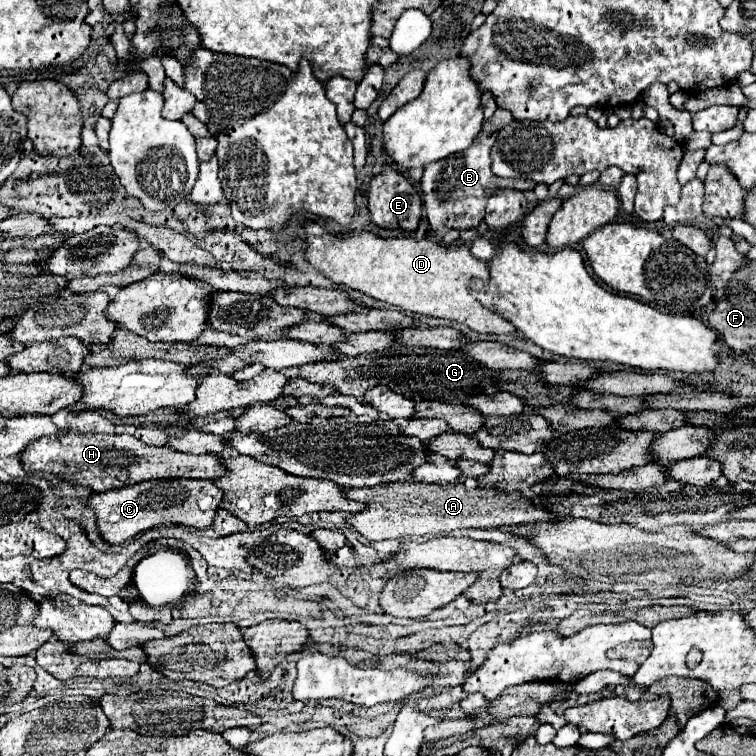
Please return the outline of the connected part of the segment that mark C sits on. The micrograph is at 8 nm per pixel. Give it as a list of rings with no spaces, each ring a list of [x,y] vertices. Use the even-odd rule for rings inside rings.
[[[148,480],[108,492],[96,492],[88,500],[98,518],[102,538],[110,544],[122,544],[128,538],[162,524],[182,524],[194,528],[212,528],[220,510],[224,492],[212,480]]]

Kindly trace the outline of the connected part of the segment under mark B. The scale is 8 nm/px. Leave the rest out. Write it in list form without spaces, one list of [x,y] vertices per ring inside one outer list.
[[[498,108],[492,118],[484,122],[484,128],[480,136],[476,138],[476,144],[472,144],[468,150],[448,156],[444,160],[436,160],[428,166],[424,166],[424,176],[422,176],[422,196],[424,196],[424,206],[426,206],[426,218],[430,222],[430,228],[442,238],[448,230],[464,230],[478,226],[480,220],[484,218],[484,208],[486,200],[498,190],[498,188],[516,188],[516,190],[532,190],[536,186],[534,180],[528,178],[500,178],[496,176],[490,166],[490,150],[496,142],[498,132],[510,124],[514,118],[508,110]]]

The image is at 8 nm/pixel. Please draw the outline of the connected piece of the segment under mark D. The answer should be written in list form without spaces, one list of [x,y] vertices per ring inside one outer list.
[[[372,232],[352,236],[306,236],[306,260],[334,284],[348,290],[360,290],[376,300],[398,306],[404,312],[448,318],[470,326],[476,332],[510,334],[514,326],[478,302],[488,284],[486,262],[474,258],[468,246],[440,244],[430,236],[380,238]]]

